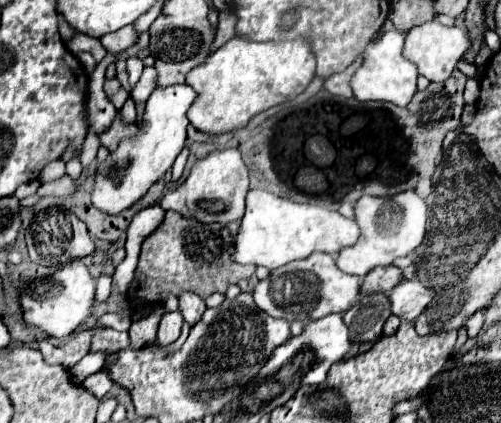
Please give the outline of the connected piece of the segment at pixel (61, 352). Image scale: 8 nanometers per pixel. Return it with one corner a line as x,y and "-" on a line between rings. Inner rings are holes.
93,329
75,331
61,347
53,347
47,337
37,337
37,343
39,343
39,351
47,363
59,363
65,367
73,367
81,357
85,357
89,353
91,335
93,335

